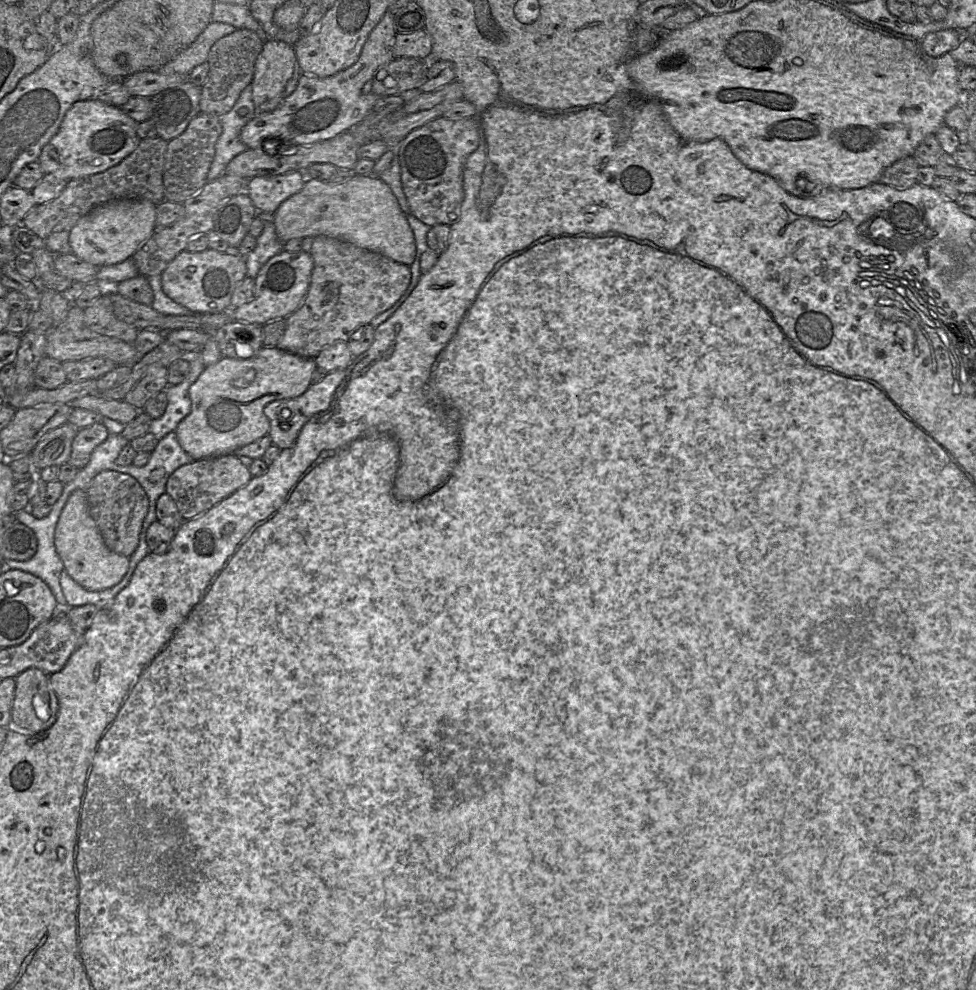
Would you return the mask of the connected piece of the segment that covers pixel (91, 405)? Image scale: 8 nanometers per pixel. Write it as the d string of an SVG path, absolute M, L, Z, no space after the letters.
M99 394L86 395L68 403L72 408L82 408L109 417L123 424L133 421L144 410L129 404L125 400L112 400L101 397Z

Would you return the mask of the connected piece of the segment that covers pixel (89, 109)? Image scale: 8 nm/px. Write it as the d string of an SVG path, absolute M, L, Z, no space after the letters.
M97 99L75 102L58 132L43 147L38 163L45 175L53 174L67 181L103 172L120 163L138 146L141 139L136 134L137 124L120 107Z

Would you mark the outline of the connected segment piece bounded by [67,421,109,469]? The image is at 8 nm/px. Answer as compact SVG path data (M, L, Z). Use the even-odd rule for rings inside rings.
M102 421L79 429L72 441L71 455L67 462L78 469L84 468L88 464L93 450L103 443L108 436L108 429Z

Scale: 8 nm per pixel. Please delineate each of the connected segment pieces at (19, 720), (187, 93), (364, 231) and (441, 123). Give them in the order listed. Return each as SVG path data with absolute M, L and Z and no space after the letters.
M30 668L14 678L16 682L12 703L11 724L26 734L36 734L48 729L53 724L50 708L49 675L37 668Z
M188 80L150 97L152 114L149 119L154 123L157 136L168 142L180 135L187 128L189 122L200 113L200 97L201 87Z
M356 174L338 184L306 178L301 191L283 201L273 216L277 237L284 244L295 238L328 236L408 266L416 255L414 234L405 214L390 187L378 177Z
M443 116L412 130L401 141L394 151L398 155L402 188L411 215L430 227L451 225L458 219L464 199L464 164L478 145L479 132L473 118L450 120Z

